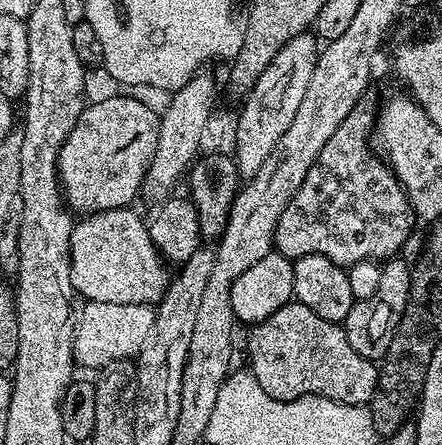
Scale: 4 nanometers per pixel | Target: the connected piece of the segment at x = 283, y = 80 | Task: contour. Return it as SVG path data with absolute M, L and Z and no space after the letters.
M310 31L301 32L289 38L269 66L261 70L257 82L247 91L242 101L243 109L239 112L239 121L235 124L235 152L233 159L239 167L239 175L250 178L261 170L265 158L273 154L273 146L289 130L289 122L297 115L297 106L301 106L301 98L305 98L305 90L309 90L309 78L313 78L315 63L319 60L321 44Z

